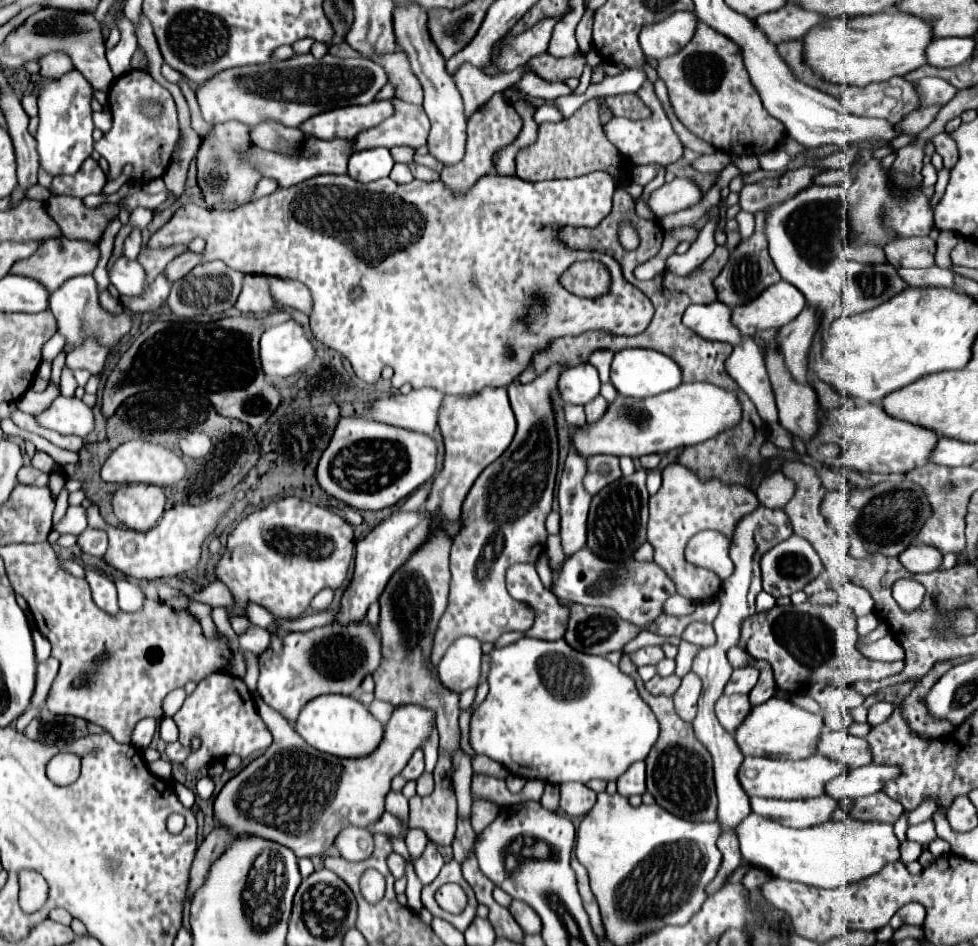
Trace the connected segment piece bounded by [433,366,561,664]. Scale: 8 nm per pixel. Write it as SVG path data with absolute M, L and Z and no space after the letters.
M561 366L549 368L549 372L537 376L529 384L519 384L517 380L507 386L511 408L517 418L517 434L513 438L513 444L505 450L505 456L497 460L497 464L491 464L481 472L481 476L475 480L473 488L469 490L469 496L463 504L463 528L459 536L453 538L451 546L451 592L449 592L449 606L439 622L435 646L433 646L433 664L439 664L445 650L451 646L451 642L459 636L473 636L481 642L493 642L501 632L507 630L529 630L535 622L535 610L533 606L513 600L505 588L505 572L513 564L537 564L537 560L543 554L547 530L545 530L545 518L551 512L553 502L553 488L555 488L555 476L557 476L557 460L559 460L559 444L557 444L557 428L555 428L555 412L551 404L551 394L557 390L557 376L561 372Z

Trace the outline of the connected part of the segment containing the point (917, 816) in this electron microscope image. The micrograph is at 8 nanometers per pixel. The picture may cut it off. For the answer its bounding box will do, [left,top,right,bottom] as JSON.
[907,804,933,826]

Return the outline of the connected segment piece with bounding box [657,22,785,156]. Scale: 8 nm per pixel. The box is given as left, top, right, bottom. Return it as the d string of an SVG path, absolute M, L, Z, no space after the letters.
M697 22L695 36L685 48L657 60L657 74L669 90L673 112L681 124L717 150L735 156L765 154L775 150L783 140L785 126L765 112L761 98L745 72L739 48L707 24Z

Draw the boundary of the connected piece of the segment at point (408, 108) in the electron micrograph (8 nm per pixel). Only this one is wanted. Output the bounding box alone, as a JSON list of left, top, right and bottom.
[351,98,429,152]

